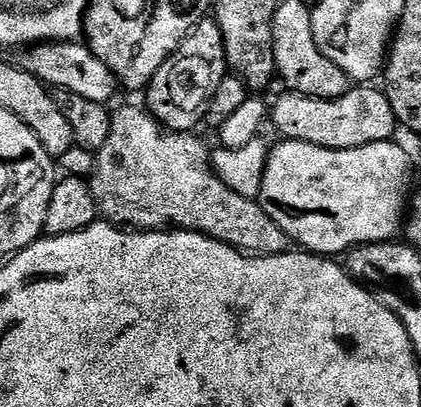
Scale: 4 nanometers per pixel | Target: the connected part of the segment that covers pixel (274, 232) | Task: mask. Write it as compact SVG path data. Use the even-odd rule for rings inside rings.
M126 105L112 117L110 134L101 149L97 150L98 166L94 169L92 184L94 197L105 220L135 231L153 231L167 227L192 229L207 233L234 249L250 255L284 253L291 248L290 237L280 228L255 198L245 197L225 185L209 164L202 162L202 141L193 132L178 133L157 121L145 108Z

